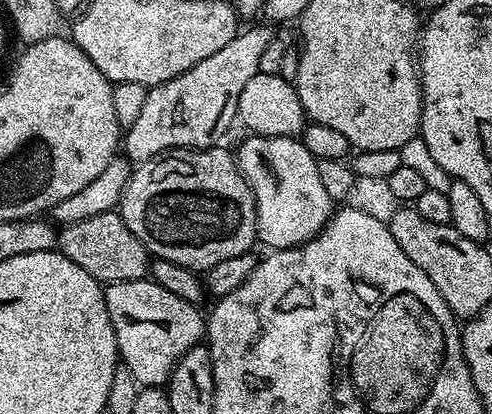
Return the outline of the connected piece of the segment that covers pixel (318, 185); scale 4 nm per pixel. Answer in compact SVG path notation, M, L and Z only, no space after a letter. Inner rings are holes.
M246 135L246 140L235 148L237 165L243 178L251 186L257 211L257 240L266 244L266 249L280 250L306 244L309 240L325 231L325 224L335 211L335 201L319 178L317 159L303 146L300 139L292 136L255 136Z

